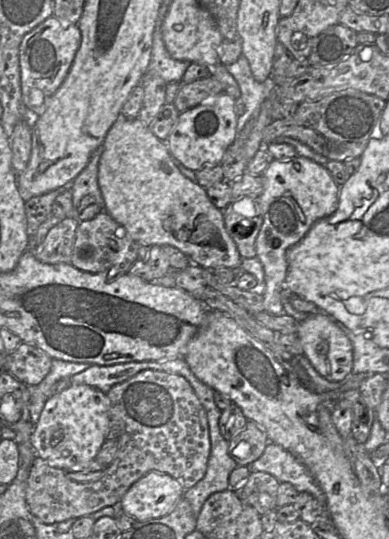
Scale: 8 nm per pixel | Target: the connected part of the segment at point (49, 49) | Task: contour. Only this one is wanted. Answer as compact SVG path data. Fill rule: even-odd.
M51 16L24 35L19 47L21 93L28 110L40 117L48 100L58 90L74 60L81 43L77 24L66 24Z

